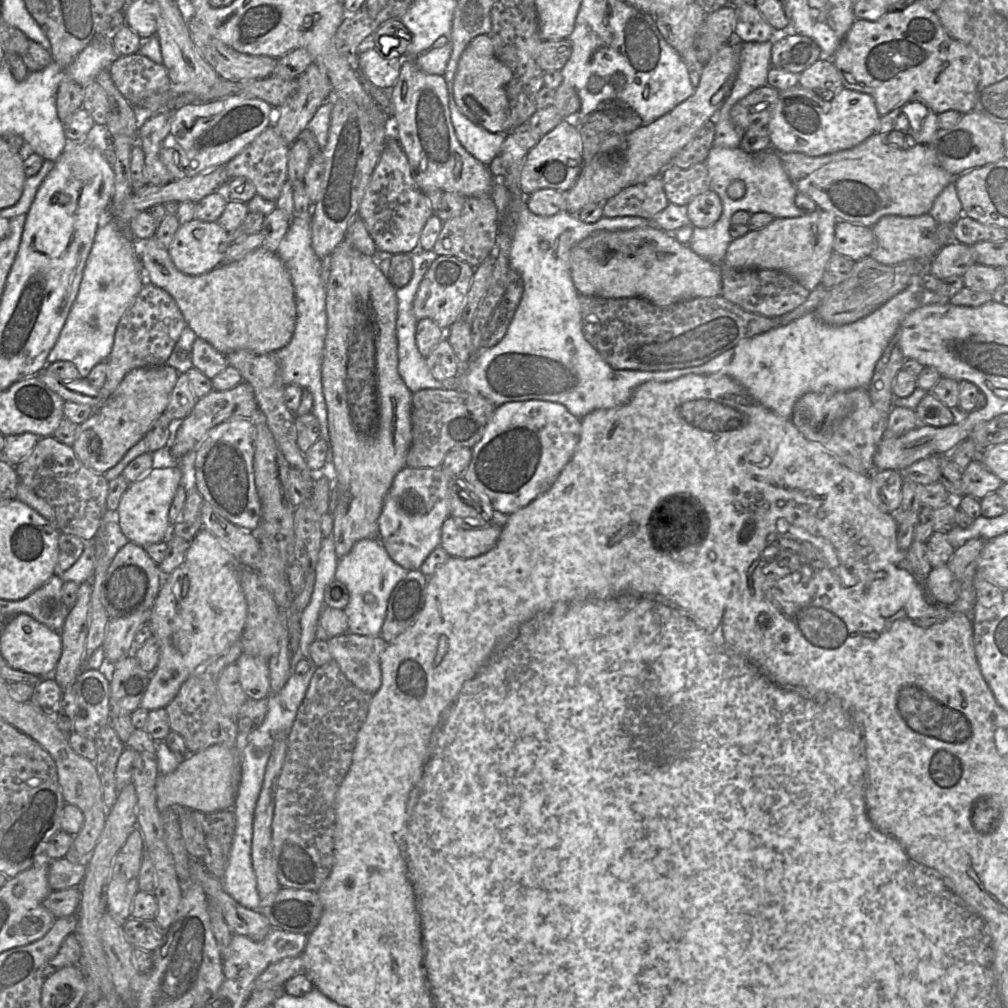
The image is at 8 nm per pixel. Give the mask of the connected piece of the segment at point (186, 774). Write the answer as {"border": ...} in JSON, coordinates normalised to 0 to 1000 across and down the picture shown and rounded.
{"border":[[[213,738],[200,745],[188,748],[168,768],[158,768],[154,778],[155,799],[159,806],[167,802],[186,802],[190,805],[210,807],[229,803],[233,787],[230,780],[232,762],[231,744]]]}

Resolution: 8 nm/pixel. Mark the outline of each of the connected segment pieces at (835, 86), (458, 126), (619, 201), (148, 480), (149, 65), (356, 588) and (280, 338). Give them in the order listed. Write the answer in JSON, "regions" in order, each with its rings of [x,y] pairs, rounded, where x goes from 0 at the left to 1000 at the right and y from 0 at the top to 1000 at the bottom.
{"regions":[[[[813,58],[793,73],[792,84],[804,88],[824,89],[830,93],[837,87],[833,73],[822,58]]],[[[444,89],[444,99],[446,112],[448,113],[447,120],[454,140],[460,146],[460,148],[471,158],[484,165],[488,161],[488,159],[495,154],[502,133],[487,132],[481,127],[468,122],[457,112],[456,108],[452,104],[449,89],[448,93],[446,93],[446,89]]],[[[656,175],[618,188],[598,202],[598,215],[631,214],[648,217],[662,205],[664,199]]],[[[178,460],[151,465],[129,479],[115,507],[119,524],[129,538],[145,543],[165,536],[170,525],[168,506],[178,481],[181,481],[181,466]]],[[[139,53],[118,57],[108,70],[119,92],[134,107],[144,97],[170,89],[165,66]]],[[[376,534],[356,536],[344,551],[335,556],[331,574],[342,579],[347,588],[347,595],[341,603],[345,627],[362,631],[378,630],[387,590],[405,566],[387,553]]],[[[154,234],[134,240],[137,240],[145,279],[166,289],[175,299],[186,322],[217,349],[224,352],[235,347],[246,347],[254,351],[266,351],[279,346],[289,337],[295,316],[293,290],[287,270],[274,250],[259,244],[237,259],[220,261],[202,272],[187,273],[174,264],[167,247]]]]}

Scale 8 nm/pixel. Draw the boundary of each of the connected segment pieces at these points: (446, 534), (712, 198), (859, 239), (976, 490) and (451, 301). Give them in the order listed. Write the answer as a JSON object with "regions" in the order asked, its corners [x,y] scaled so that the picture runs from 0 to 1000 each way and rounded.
{"regions":[[[[444,513],[438,524],[438,539],[447,553],[469,554],[483,549],[493,540],[499,522],[484,520],[479,523],[464,523],[453,513]]],[[[706,188],[689,194],[682,203],[686,223],[702,225],[715,215],[717,203],[713,193]]],[[[833,218],[828,226],[826,246],[845,258],[852,259],[864,253],[868,245],[865,225]]],[[[971,455],[963,457],[954,467],[955,489],[971,497],[980,490],[988,488],[995,478]]],[[[436,254],[422,271],[410,299],[414,317],[429,316],[437,325],[443,327],[459,308],[471,266],[450,254]]]]}

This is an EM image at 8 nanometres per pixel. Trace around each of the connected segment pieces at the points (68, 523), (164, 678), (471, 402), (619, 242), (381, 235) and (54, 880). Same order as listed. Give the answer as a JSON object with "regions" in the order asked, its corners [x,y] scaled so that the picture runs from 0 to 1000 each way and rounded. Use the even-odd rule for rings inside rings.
{"regions":[[[[53,433],[41,434],[34,445],[15,461],[15,466],[19,478],[54,505],[55,520],[60,529],[76,532],[84,539],[93,535],[106,507],[107,476],[103,470],[86,464],[70,442]]],[[[200,524],[189,537],[188,543],[185,548],[182,559],[175,563],[171,568],[164,572],[161,582],[155,592],[151,602],[149,619],[151,621],[151,629],[154,630],[160,640],[160,650],[158,658],[154,666],[150,669],[149,677],[140,694],[139,701],[145,704],[153,704],[164,702],[176,689],[180,680],[206,654],[219,649],[225,645],[232,637],[239,634],[245,613],[245,596],[238,579],[238,563],[239,559],[208,527]]],[[[426,385],[409,392],[409,437],[403,462],[409,464],[436,463],[442,450],[454,444],[468,444],[479,433],[492,402],[475,392],[453,386]]],[[[654,225],[589,230],[567,246],[565,270],[575,293],[609,297],[636,295],[653,304],[663,304],[690,295],[710,295],[716,290],[713,263],[695,255],[684,243],[675,241],[667,231]]],[[[385,138],[367,176],[355,211],[375,249],[391,253],[410,251],[416,247],[419,227],[431,209],[423,192],[411,180],[405,157],[395,138]]],[[[65,850],[53,853],[49,857],[48,877],[52,884],[70,880],[80,880],[86,860],[83,856],[71,856]]]]}

